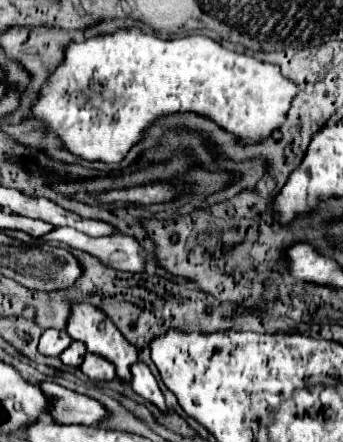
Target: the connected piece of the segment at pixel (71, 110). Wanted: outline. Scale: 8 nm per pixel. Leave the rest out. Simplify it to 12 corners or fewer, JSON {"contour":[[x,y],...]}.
{"contour":[[132,28],[66,48],[34,114],[116,164],[154,118],[246,142],[284,122],[278,66]]}

